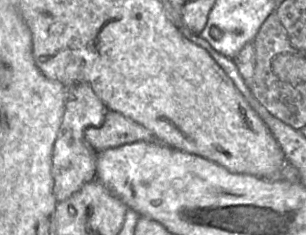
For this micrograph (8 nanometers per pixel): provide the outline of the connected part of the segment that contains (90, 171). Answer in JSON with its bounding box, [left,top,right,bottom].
[52,83,108,202]

